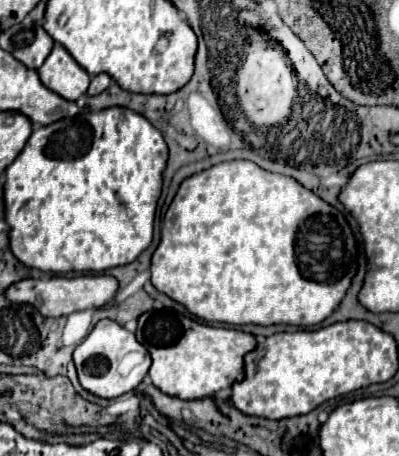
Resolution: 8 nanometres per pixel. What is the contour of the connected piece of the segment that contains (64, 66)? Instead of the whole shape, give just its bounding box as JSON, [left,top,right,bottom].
[37,44,91,100]

